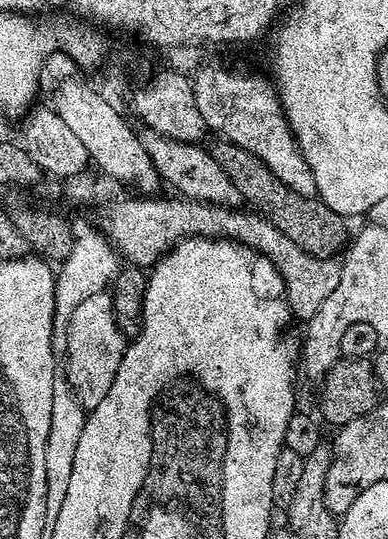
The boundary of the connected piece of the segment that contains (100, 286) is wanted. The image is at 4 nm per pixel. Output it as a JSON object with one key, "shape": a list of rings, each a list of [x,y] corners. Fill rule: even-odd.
{"shape":[[[96,228],[85,229],[76,234],[71,249],[65,261],[60,262],[56,270],[57,287],[55,289],[55,319],[53,320],[53,347],[61,351],[68,346],[71,336],[71,326],[74,324],[73,312],[84,301],[92,299],[96,293],[106,292],[107,286],[119,272],[119,254],[104,232]],[[73,321],[73,322],[72,322]],[[70,324],[70,325],[69,325]]]}

